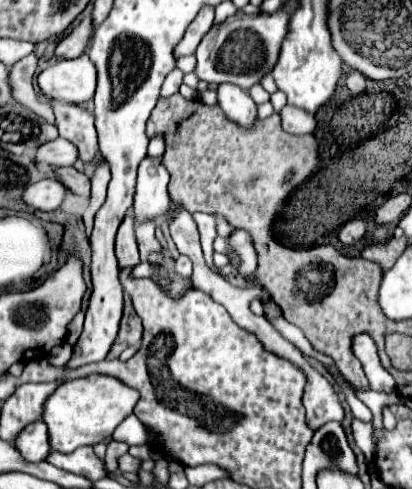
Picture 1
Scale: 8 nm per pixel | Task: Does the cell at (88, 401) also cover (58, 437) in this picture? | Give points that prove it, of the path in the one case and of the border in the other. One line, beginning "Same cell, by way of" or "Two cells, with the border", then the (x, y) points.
Same cell, by way of (68, 414)

